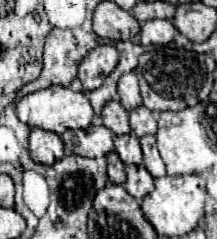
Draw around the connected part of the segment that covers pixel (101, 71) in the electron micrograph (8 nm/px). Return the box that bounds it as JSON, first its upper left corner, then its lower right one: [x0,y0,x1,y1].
[78,45,118,91]

